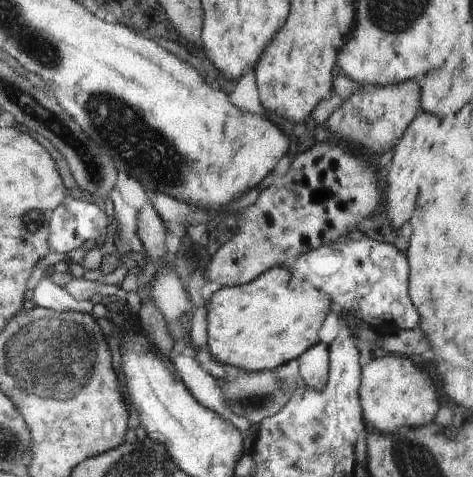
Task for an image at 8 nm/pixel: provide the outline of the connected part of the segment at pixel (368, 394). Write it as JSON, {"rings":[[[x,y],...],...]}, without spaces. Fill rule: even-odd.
{"rings":[[[399,355],[375,358],[363,368],[363,381],[360,383],[360,402],[363,418],[370,429],[384,434],[396,433],[400,428],[412,429],[428,426],[438,410],[438,396],[434,386],[426,376],[427,372],[418,370],[412,361]]]}

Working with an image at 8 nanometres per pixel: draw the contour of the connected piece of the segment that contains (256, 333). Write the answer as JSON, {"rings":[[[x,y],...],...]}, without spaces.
{"rings":[[[272,267],[248,284],[223,287],[213,294],[207,306],[207,346],[210,354],[222,365],[242,368],[246,372],[270,371],[307,353],[312,344],[316,344],[318,332],[333,309],[331,298],[326,292],[316,290],[312,284],[294,285],[291,267]]]}

